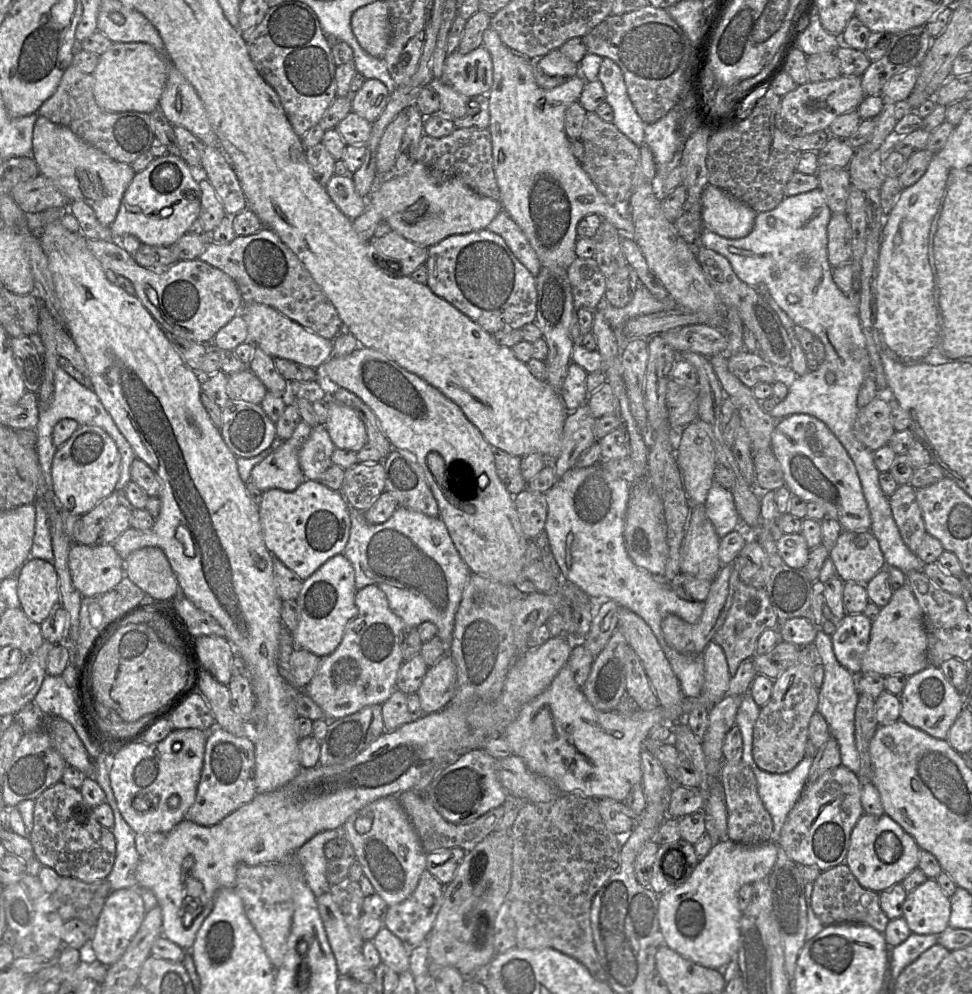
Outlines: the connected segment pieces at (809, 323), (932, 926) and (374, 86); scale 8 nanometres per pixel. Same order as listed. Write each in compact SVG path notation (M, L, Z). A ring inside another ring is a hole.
M817 188L809 192L785 197L774 209L758 213L753 230L746 237L729 239L703 228L699 237L699 245L724 256L729 261L735 274L746 284L750 286L764 284L778 305L796 325L809 330L823 342L825 359L821 366L816 371L809 371L798 377L788 388L786 398L775 406L770 415L775 418L786 418L794 414L808 414L827 425L855 464L871 514L870 531L879 542L886 567L896 567L902 572L923 571L925 563L907 547L900 535L893 517L889 497L883 493L879 483L880 472L874 464L873 452L862 444L854 434L854 422L859 410L857 407L858 393L864 379L873 373L858 310L851 304L847 294L839 289L832 278L833 267L828 261L827 235L827 226L831 216L832 212L827 205L825 196L822 190ZM829 371L834 372L837 377L836 382L831 385L825 381L825 374Z
M927 879L907 893L902 906L902 917L912 933L941 934L948 926L950 899L935 879Z
M366 79L361 88L351 95L352 111L374 123L384 110L390 92L378 79Z

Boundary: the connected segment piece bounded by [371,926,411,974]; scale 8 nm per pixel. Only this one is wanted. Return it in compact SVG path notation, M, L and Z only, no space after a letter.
M385 926L371 941L378 950L381 961L397 974L410 969L411 950Z

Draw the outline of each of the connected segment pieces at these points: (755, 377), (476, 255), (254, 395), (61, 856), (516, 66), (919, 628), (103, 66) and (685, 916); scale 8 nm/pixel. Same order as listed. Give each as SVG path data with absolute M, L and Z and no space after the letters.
M740 352L728 357L728 369L749 388L760 383L774 384L773 365L759 353Z
M486 229L452 235L427 249L426 285L489 334L535 323L535 277L514 256L505 241Z
M249 369L228 376L227 394L229 399L260 404L267 389Z
M60 781L34 800L34 826L29 840L33 846L34 855L42 866L53 869L61 878L73 878L84 883L107 881L115 862L116 840L112 831L97 821L93 808L85 802L80 791Z
M493 28L483 33L483 47L488 50L493 63L493 83L488 92L493 170L500 191L502 210L507 212L527 237L537 254L541 266L559 266L567 269L576 258L577 225L588 214L597 214L612 224L622 235L634 234L634 224L629 214L611 204L597 189L570 148L564 125L565 112L581 96L586 85L579 74L553 89L539 87L534 77L534 62L511 51Z
M908 583L893 592L878 617L872 622L867 651L861 663L861 674L873 672L884 677L903 674L907 677L925 669L929 664L927 656L927 635L921 608Z
M112 43L100 56L93 73L95 101L102 110L110 113L135 111L151 114L159 108L168 67L168 60L147 43Z
M729 839L715 842L705 858L698 862L690 877L681 885L659 895L658 920L660 932L669 948L684 958L702 966L722 970L735 958L742 912L738 908L738 891L745 884L766 879L777 859L778 845L768 842L761 845L745 845Z

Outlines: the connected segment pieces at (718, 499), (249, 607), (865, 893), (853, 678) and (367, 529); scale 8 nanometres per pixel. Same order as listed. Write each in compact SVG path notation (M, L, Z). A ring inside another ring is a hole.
M714 482L704 506L707 517L721 539L742 525L731 489L726 489Z
M57 220L54 222L51 222L49 224L47 224L41 231L40 235L39 235L39 242L41 244L41 247L43 249L43 251L45 252L45 254L48 257L48 261L49 261L49 269L51 271L52 277L53 277L53 281L54 281L54 285L55 285L55 290L56 290L56 294L57 297L60 301L60 305L61 305L61 309L62 309L62 314L65 320L65 327L68 331L68 333L70 334L71 338L73 339L76 347L78 348L79 352L81 353L81 355L83 356L85 363L87 365L88 368L88 372L89 372L89 376L90 376L90 380L92 383L92 390L94 391L94 393L97 395L97 397L99 398L99 400L101 401L102 405L104 406L104 408L107 410L107 412L110 414L110 416L112 417L112 419L114 420L115 424L117 425L118 429L120 430L120 432L123 434L123 436L125 437L125 439L129 442L129 444L131 445L134 454L136 456L136 458L139 458L140 460L142 460L143 462L145 462L157 475L157 477L159 478L160 482L161 482L161 493L159 495L159 499L161 501L161 510L160 513L158 515L158 517L155 519L153 526L149 529L149 530L145 530L145 531L141 531L141 530L136 530L133 528L129 528L127 529L124 533L122 533L113 543L113 547L116 550L116 552L119 554L119 556L125 560L132 552L138 550L138 549L142 549L145 547L157 547L160 548L166 555L171 568L177 578L178 581L178 585L179 585L179 592L185 596L187 599L189 599L196 607L200 608L201 610L203 610L204 612L208 613L209 615L211 615L219 624L220 626L225 630L225 638L228 640L228 642L231 645L232 648L232 652L235 656L240 656L242 658L242 660L245 663L246 666L246 670L247 670L247 676L250 679L251 682L251 686L253 689L253 693L254 693L254 708L252 710L251 713L251 719L247 722L251 723L255 729L255 787L256 787L256 791L257 793L267 793L267 792L272 792L275 791L281 787L283 787L284 785L286 785L289 781L291 781L293 778L295 778L297 776L297 774L301 771L301 769L307 769L307 768L302 768L300 763L299 763L299 759L298 759L298 743L299 743L299 738L296 732L296 720L299 717L297 712L296 712L296 694L299 691L303 691L303 690L296 690L293 687L291 687L280 675L279 671L278 671L278 665L277 665L277 657L278 657L278 647L279 647L279 638L280 638L280 632L281 632L281 628L283 626L282 621L281 621L281 602L282 599L279 597L278 593L277 593L277 588L275 585L275 579L274 579L274 575L273 575L273 555L270 553L270 551L266 548L265 543L264 543L264 539L263 539L263 531L262 531L262 526L260 523L260 517L259 517L259 512L258 512L258 507L254 504L254 502L250 499L247 490L246 490L246 484L242 481L239 472L238 472L238 466L237 466L237 461L236 461L236 456L232 453L232 451L229 449L229 447L226 445L226 443L224 442L222 435L220 433L220 430L213 424L211 418L209 417L205 407L203 406L203 403L201 401L201 392L202 392L202 380L204 377L202 377L202 375L199 372L195 372L193 371L185 362L185 360L182 358L182 356L179 354L179 352L174 348L174 346L171 344L171 342L168 340L168 338L165 336L164 334L164 330L161 328L161 326L155 321L155 319L152 317L152 315L148 312L148 310L143 306L143 304L141 303L141 301L136 297L136 296L132 296L130 294L128 294L125 290L123 290L122 288L120 288L119 286L112 284L111 282L109 282L109 280L106 277L106 272L105 269L103 268L103 266L101 265L101 263L97 260L97 258L91 253L91 252L87 252L87 253L65 253L64 251L59 251L58 249L58 245L56 240L54 239L54 236L57 235L63 235L66 232L70 232L67 229L65 229L62 224L61 221Z
M845 862L820 872L818 878L813 882L811 905L815 915L824 926L865 924L884 933L890 921L880 907L879 894L862 887Z
M818 628L813 648L817 654L818 660L824 667L824 680L819 688L819 700L817 711L825 718L830 735L836 739L839 750L841 765L857 774L860 769L859 754L855 745L855 709L859 699L859 690L857 676L848 671L837 660L833 651L832 635L827 635Z
M349 507L351 528L343 551L354 569L356 590L376 585L386 595L390 609L408 628L432 622L437 627L437 637L449 652L455 614L472 573L458 553L445 524L440 517L429 517L405 507L397 507L392 516L382 524L368 523L363 513L364 511Z

